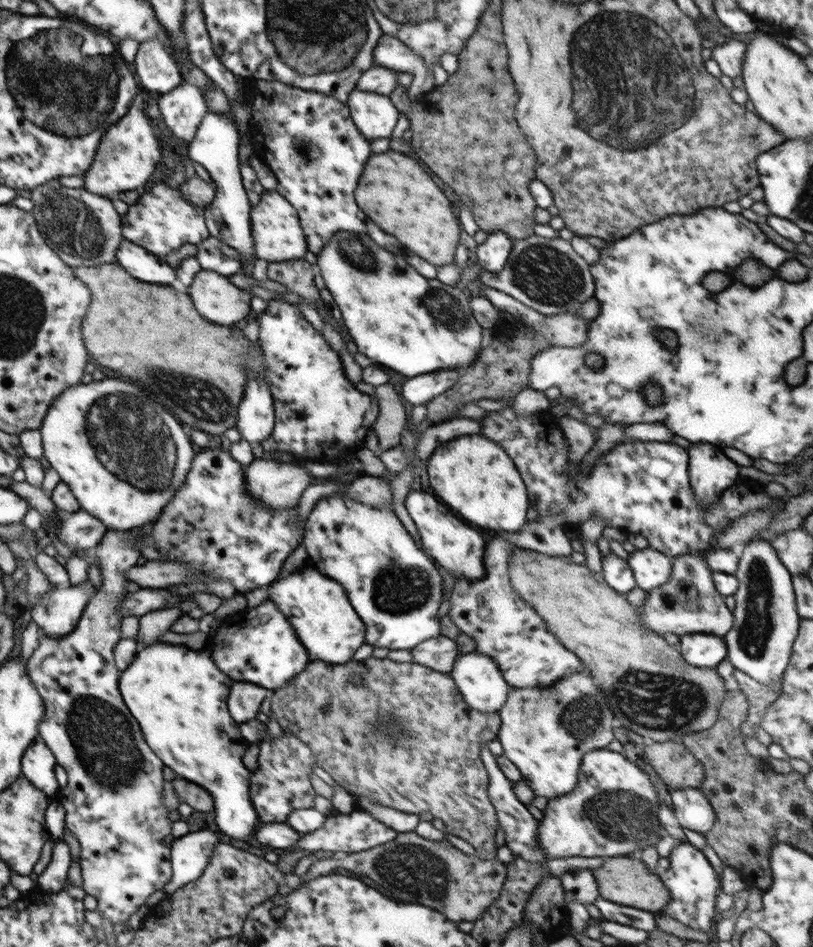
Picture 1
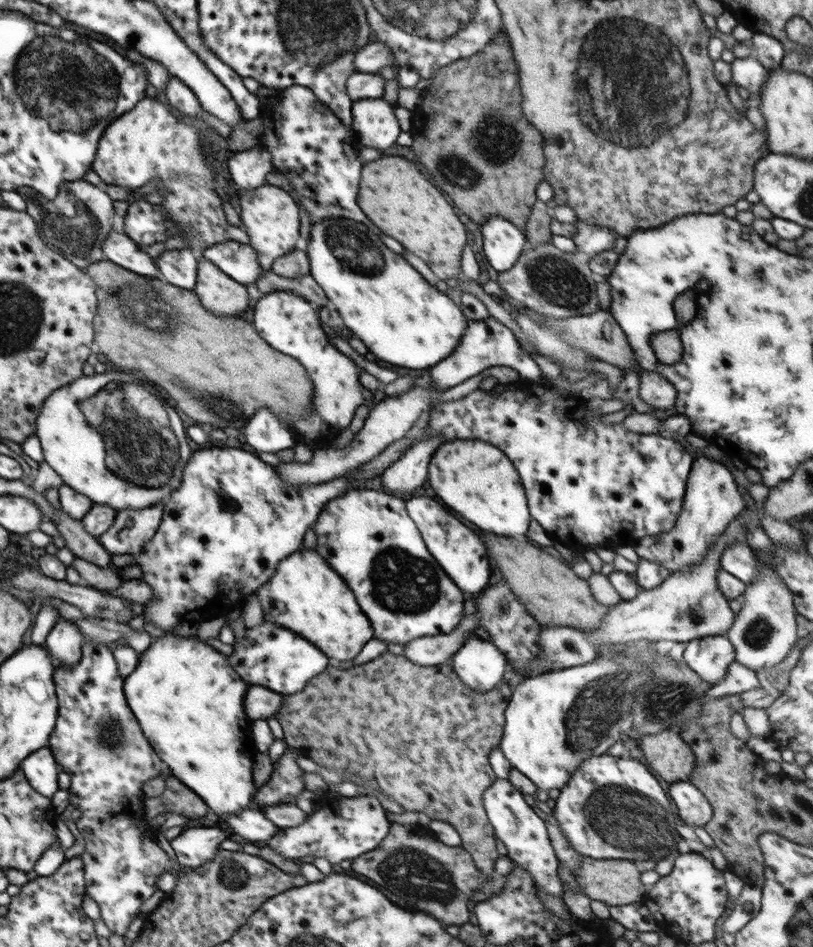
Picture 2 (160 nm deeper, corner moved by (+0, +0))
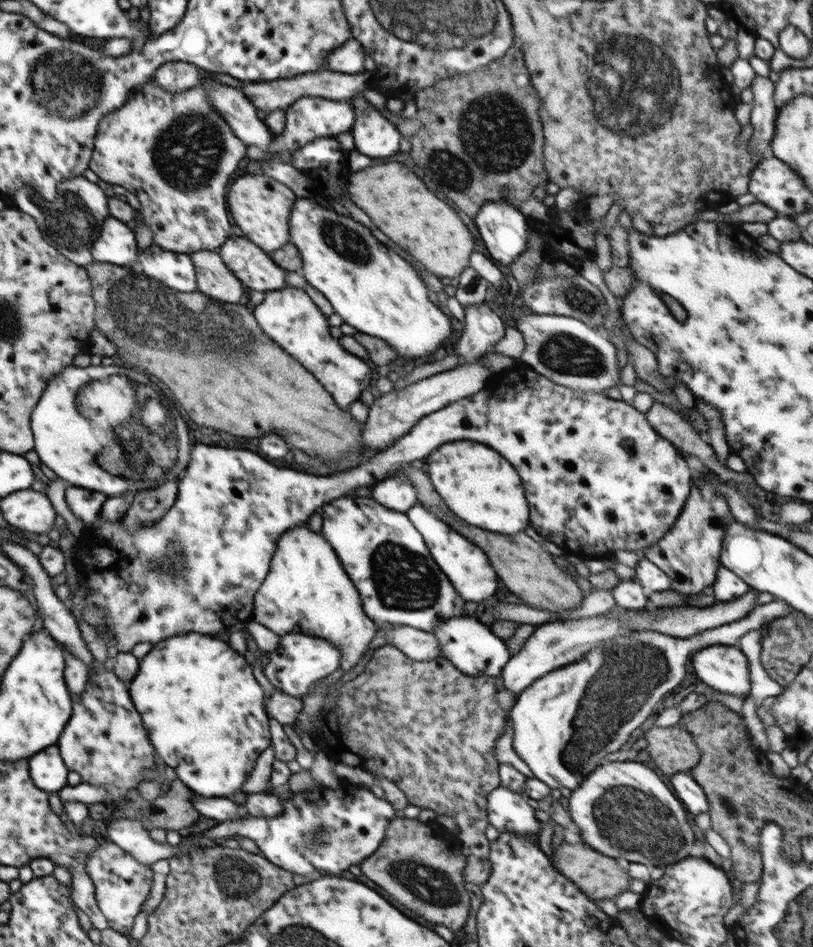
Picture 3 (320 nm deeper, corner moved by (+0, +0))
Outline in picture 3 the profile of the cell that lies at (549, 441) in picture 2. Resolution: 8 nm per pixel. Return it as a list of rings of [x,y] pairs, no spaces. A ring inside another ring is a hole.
[[[522,360],[517,361],[514,366],[505,370],[500,375],[500,382],[494,386],[484,387],[472,396],[461,398],[452,402],[450,405],[424,415],[405,435],[402,435],[388,450],[384,449],[374,456],[374,460],[368,460],[366,464],[352,468],[350,472],[342,472],[336,476],[310,476],[308,472],[296,472],[290,470],[288,466],[282,464],[272,464],[264,458],[260,458],[254,452],[248,450],[234,450],[234,448],[220,448],[219,446],[208,446],[206,441],[200,446],[193,446],[189,463],[186,467],[186,473],[182,479],[178,481],[178,492],[175,503],[168,509],[167,514],[155,522],[155,525],[142,525],[139,529],[127,531],[121,528],[121,521],[104,522],[100,516],[92,522],[93,529],[90,525],[82,530],[78,535],[78,541],[84,543],[87,555],[83,560],[75,557],[74,564],[78,568],[78,572],[82,573],[88,581],[88,595],[85,598],[85,605],[93,602],[97,606],[106,609],[105,624],[103,629],[114,632],[117,640],[116,648],[119,652],[131,652],[132,648],[138,642],[150,642],[156,644],[157,641],[170,638],[174,634],[190,632],[200,632],[202,634],[215,635],[217,632],[227,632],[246,625],[253,619],[255,611],[254,596],[260,585],[265,581],[266,575],[270,568],[270,559],[280,535],[289,528],[306,524],[308,519],[314,512],[320,510],[323,504],[336,500],[340,497],[350,496],[350,490],[354,495],[354,488],[362,488],[362,486],[372,486],[389,476],[388,472],[392,472],[394,467],[404,462],[412,462],[412,460],[420,460],[426,458],[432,450],[436,450],[438,446],[452,442],[452,440],[474,440],[474,442],[485,444],[493,448],[498,454],[502,454],[504,458],[508,458],[512,462],[513,467],[520,475],[526,500],[529,508],[529,524],[542,535],[545,540],[557,544],[565,549],[568,553],[577,556],[580,560],[602,558],[608,551],[628,551],[638,555],[643,555],[644,551],[652,548],[653,544],[658,542],[678,520],[682,509],[685,507],[686,501],[690,496],[692,477],[688,463],[679,453],[678,448],[674,446],[666,437],[660,436],[654,427],[646,419],[646,416],[638,410],[634,410],[633,406],[623,400],[611,399],[610,397],[595,392],[578,392],[571,388],[566,388],[561,384],[556,384],[552,380],[548,380],[539,372],[531,369]]]

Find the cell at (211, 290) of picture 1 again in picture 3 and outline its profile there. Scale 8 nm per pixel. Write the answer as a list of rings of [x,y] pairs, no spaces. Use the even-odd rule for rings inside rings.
[[[198,250],[191,254],[197,279],[197,290],[207,299],[227,306],[240,302],[244,290],[240,280],[226,268],[218,250]]]

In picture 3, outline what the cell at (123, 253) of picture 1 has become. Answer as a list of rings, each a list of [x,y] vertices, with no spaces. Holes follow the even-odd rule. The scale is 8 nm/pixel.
[[[107,216],[102,222],[99,237],[92,243],[91,256],[93,256],[94,261],[108,262],[130,269],[139,269],[137,250],[137,240],[132,233],[130,225],[112,216]]]

